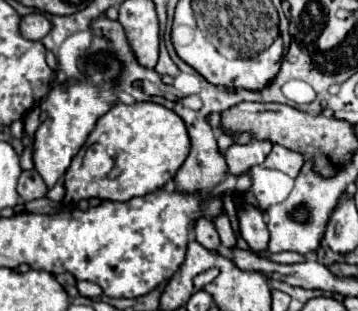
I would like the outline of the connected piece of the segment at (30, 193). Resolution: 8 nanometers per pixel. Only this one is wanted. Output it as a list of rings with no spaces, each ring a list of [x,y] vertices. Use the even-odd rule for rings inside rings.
[[[29,170],[29,172],[23,172],[19,176],[17,192],[19,192],[23,202],[29,202],[29,200],[35,200],[35,198],[43,198],[47,194],[47,186],[35,170]]]

